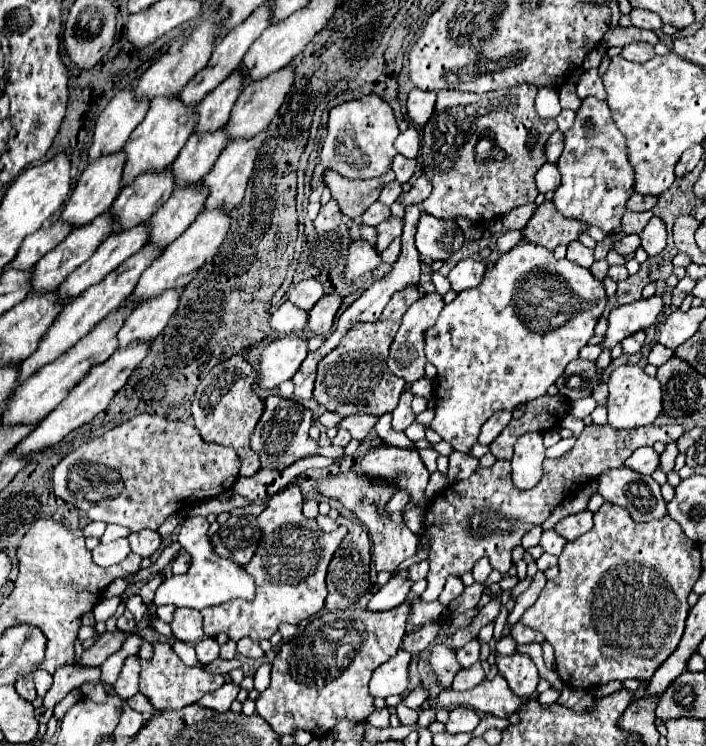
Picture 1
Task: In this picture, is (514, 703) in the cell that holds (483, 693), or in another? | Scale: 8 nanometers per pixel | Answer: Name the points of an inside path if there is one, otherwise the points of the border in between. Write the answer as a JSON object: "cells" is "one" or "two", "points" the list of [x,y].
{"cells":"one","points":[[499,693]]}

